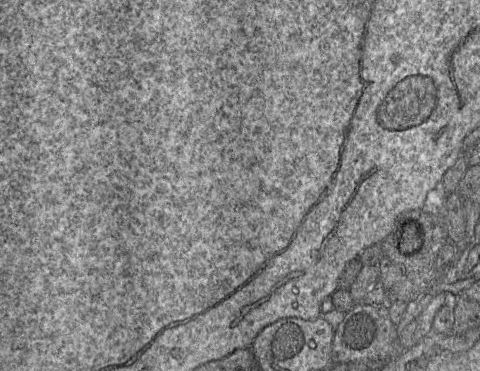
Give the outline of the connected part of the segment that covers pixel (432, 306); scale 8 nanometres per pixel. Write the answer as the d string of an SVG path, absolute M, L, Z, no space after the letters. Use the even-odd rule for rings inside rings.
M446 293L436 295L423 311L399 333L399 341L404 349L417 344L433 331L433 320L437 311L446 304Z

